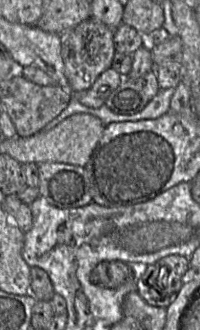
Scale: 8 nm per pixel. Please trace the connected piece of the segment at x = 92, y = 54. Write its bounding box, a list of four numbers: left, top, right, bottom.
[60,17,116,92]

